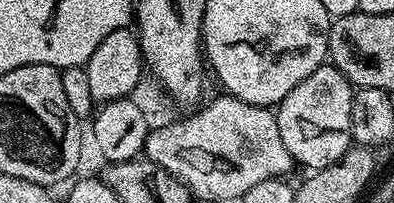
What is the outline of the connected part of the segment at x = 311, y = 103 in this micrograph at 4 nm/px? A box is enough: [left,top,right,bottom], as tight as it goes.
[275,65,356,171]

